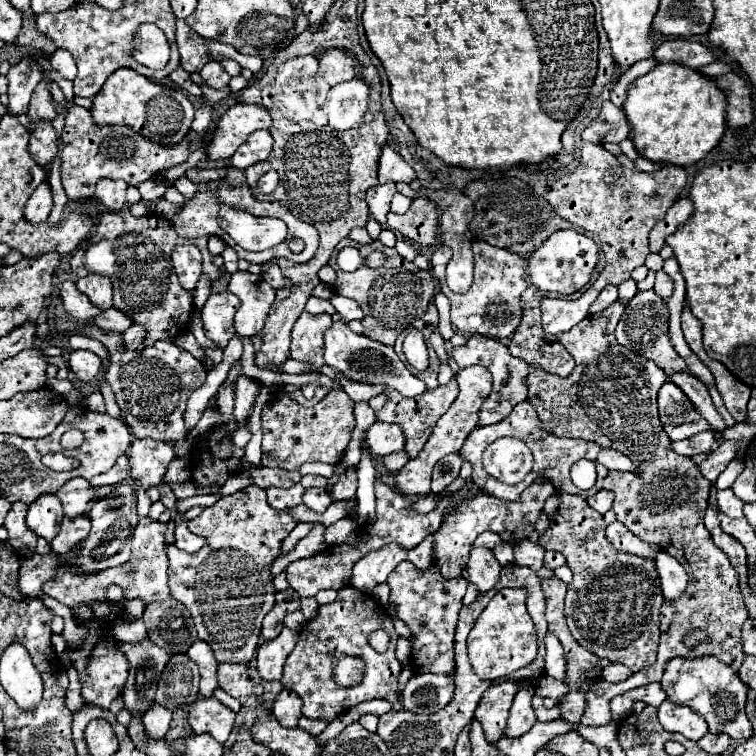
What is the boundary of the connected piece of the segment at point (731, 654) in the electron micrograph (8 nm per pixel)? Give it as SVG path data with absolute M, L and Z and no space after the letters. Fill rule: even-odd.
M615 301L609 309L589 315L571 331L557 335L561 345L565 345L569 355L575 359L575 371L569 377L557 377L537 365L529 365L529 375L525 379L525 385L529 387L529 403L533 403L545 431L557 437L579 437L595 441L601 447L617 449L641 469L641 475L610 471L603 487L615 493L613 511L633 535L647 543L657 543L661 549L691 549L691 553L671 553L687 569L689 589L681 599L665 601L661 607L657 663L637 671L623 683L613 685L603 679L597 681L593 689L589 689L589 695L585 695L585 713L581 717L583 725L609 723L611 697L653 681L661 681L669 659L713 655L721 663L733 667L733 671L739 671L745 657L741 647L741 625L749 617L739 591L737 573L727 555L719 547L713 547L711 533L703 525L711 481L705 481L689 457L681 457L671 451L671 441L659 423L657 391L665 383L667 375L655 363L629 353L615 339L615 327L623 315L623 309L625 307ZM663 483L671 483L671 489L663 489ZM693 627L707 627L709 641L703 647L687 649L683 645L683 637Z

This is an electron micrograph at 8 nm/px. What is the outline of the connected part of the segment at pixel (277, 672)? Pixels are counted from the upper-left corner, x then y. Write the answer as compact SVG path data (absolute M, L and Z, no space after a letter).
M283 629L277 639L263 641L257 649L257 671L265 681L279 681L283 675L283 665L289 653L295 649L299 633L293 629Z

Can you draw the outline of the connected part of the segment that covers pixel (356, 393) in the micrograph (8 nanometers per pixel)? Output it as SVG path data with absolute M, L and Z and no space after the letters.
M345 375L337 377L341 389L353 399L353 401L369 401L371 397L379 395L385 391L385 385L365 385L365 383L357 383L353 379L345 379Z

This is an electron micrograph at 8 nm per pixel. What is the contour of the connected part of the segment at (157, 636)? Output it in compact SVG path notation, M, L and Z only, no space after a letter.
M177 599L149 603L141 619L147 625L149 639L171 655L187 653L197 641L193 617Z

